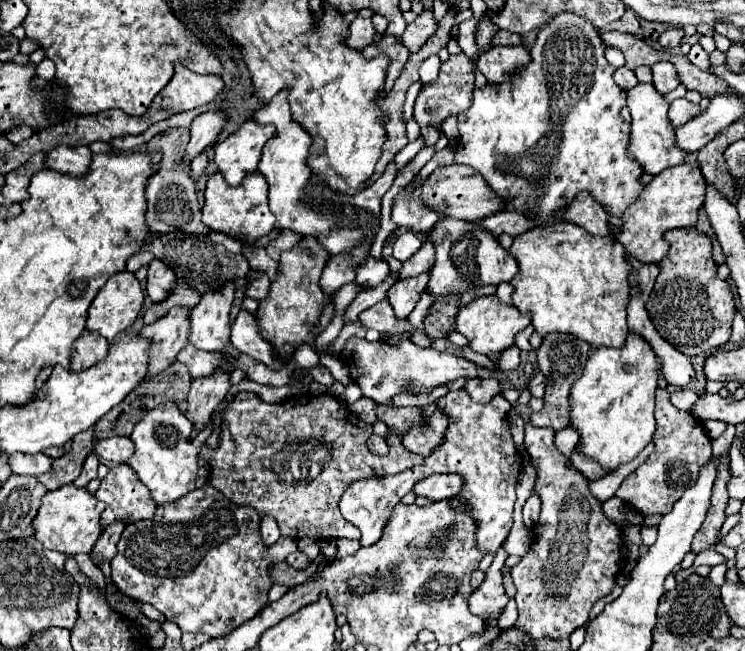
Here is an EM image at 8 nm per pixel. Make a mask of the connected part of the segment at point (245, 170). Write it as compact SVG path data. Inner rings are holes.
M246 120L232 136L216 146L216 166L226 182L238 186L242 178L258 168L264 144L276 136L276 128Z

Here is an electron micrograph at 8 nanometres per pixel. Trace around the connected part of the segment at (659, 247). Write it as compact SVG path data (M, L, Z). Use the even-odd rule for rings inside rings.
M684 162L662 170L644 188L638 200L632 206L628 206L626 212L622 214L624 224L616 240L626 248L630 256L636 256L642 262L658 264L668 254L670 248L670 244L664 240L664 232L672 228L694 226L698 218L698 210L704 204L704 192L706 192L706 180L696 162Z

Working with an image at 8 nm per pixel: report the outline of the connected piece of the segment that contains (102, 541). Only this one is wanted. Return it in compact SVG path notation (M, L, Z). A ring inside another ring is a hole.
M116 520L116 524L108 526L102 532L102 536L98 538L98 542L96 542L96 546L94 546L92 554L90 554L94 562L98 562L98 560L108 560L110 562L112 560L112 554L116 554L116 542L118 542L122 530L124 530L124 522Z

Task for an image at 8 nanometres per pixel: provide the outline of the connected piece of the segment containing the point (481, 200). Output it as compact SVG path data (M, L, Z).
M458 164L438 168L430 174L426 182L428 184L424 184L422 188L424 202L430 208L436 208L442 216L454 216L460 220L482 220L496 212L502 212L504 208L504 204L500 204L500 196L496 196L492 188L488 188L486 180L474 168L458 166Z

